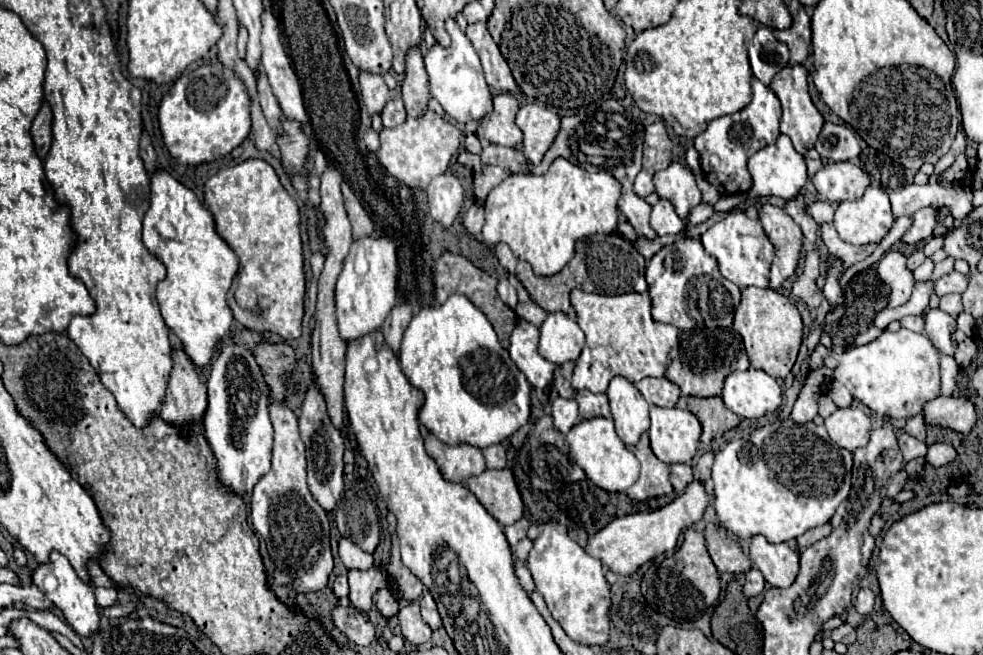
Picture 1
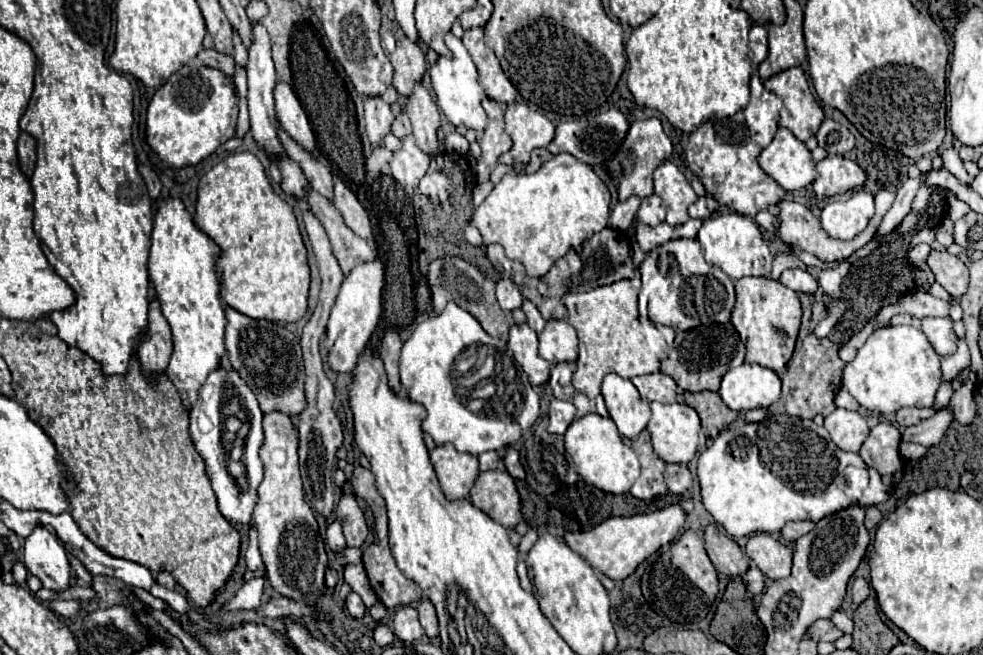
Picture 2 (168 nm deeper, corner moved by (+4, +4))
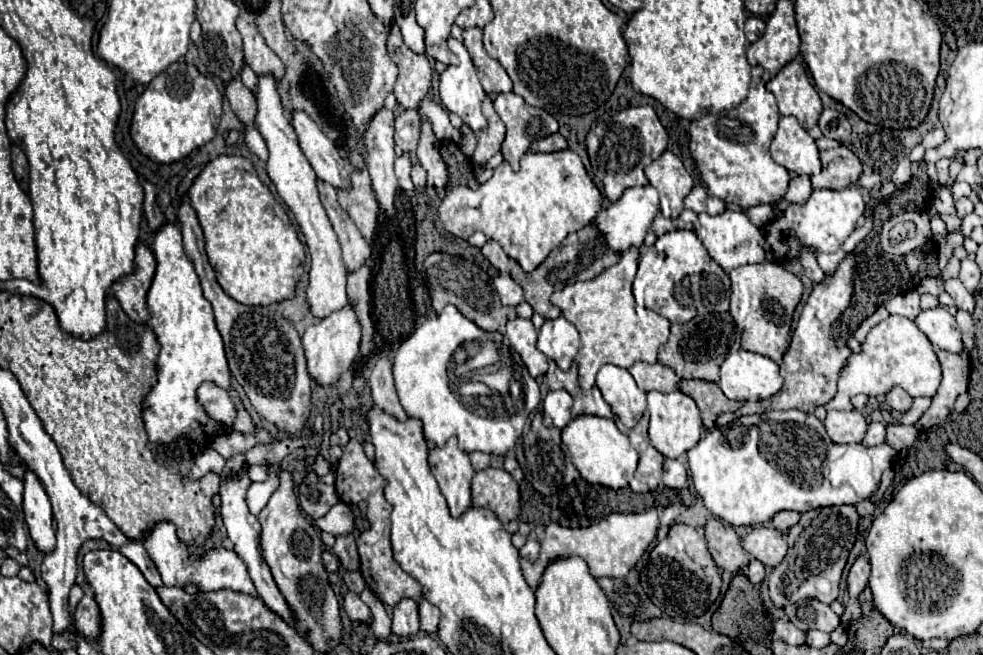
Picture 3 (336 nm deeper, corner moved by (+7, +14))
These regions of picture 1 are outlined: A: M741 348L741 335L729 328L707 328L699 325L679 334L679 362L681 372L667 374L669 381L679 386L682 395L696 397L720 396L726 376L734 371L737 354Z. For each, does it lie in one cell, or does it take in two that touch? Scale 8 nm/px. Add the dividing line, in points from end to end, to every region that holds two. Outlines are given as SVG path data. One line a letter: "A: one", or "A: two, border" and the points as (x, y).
A: one

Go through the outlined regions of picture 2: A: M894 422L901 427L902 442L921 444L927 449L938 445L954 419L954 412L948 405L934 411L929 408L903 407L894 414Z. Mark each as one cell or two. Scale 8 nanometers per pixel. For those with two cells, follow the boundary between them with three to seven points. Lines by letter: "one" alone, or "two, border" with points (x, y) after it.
A: two, border (935, 413), (913, 425), (901, 428)

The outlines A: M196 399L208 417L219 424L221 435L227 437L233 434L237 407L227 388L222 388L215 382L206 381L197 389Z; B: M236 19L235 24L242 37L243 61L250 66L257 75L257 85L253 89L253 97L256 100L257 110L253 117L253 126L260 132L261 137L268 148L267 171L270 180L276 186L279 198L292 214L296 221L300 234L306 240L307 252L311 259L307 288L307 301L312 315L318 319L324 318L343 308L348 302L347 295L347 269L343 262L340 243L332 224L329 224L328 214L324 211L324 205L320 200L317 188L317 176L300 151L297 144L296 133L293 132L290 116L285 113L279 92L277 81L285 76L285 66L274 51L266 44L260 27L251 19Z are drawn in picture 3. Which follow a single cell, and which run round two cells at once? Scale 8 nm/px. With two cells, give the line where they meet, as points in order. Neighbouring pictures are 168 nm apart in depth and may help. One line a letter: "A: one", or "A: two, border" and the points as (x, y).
A: one
B: two, border (257, 76), (262, 72), (269, 72), (276, 81)

